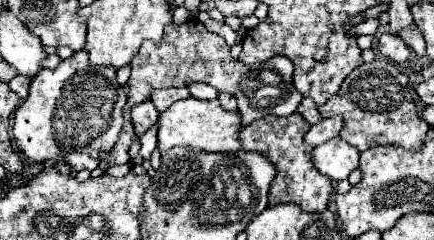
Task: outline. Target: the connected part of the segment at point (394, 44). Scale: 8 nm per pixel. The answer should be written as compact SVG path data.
M383 33L383 35L379 37L377 49L379 49L385 57L389 57L391 61L395 61L395 63L407 61L407 57L409 57L409 53L411 53L411 49L403 43L403 39L401 39L399 35L391 35L391 33Z

